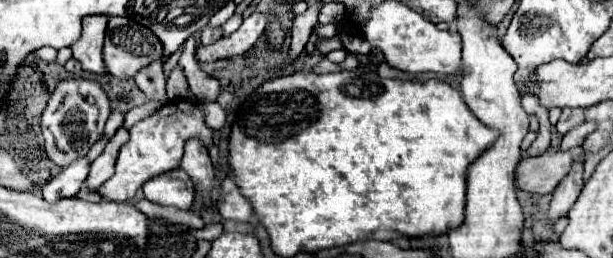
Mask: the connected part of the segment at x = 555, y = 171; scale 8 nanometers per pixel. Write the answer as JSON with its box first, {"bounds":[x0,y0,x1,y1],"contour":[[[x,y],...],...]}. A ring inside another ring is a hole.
{"bounds":[517,148,585,194],"contour":[[[573,148],[569,152],[545,152],[541,156],[523,158],[517,166],[517,186],[525,192],[551,194],[557,184],[569,174],[575,162],[585,160],[583,148]]]}

